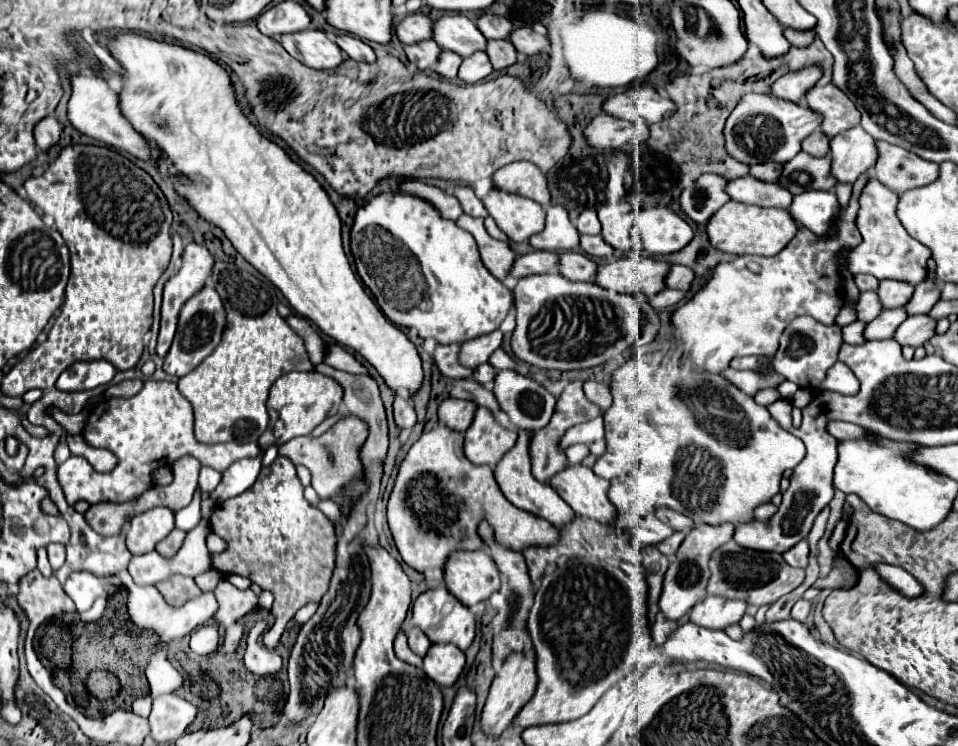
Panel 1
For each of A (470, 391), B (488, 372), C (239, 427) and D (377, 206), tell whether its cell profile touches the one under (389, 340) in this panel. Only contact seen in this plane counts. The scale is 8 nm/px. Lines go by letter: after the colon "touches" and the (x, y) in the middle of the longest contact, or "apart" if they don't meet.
A: apart
B: apart
C: touches (272, 284)
D: touches (382, 311)

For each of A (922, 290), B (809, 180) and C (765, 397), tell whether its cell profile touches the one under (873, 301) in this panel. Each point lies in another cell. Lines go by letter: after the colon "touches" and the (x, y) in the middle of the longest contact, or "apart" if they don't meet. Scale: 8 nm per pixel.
A: apart
B: apart
C: apart

